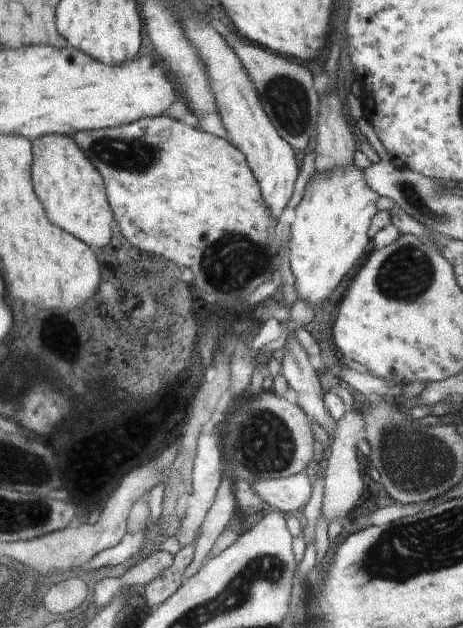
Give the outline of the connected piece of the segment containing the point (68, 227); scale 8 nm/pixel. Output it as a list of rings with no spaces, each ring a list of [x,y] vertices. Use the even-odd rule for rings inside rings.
[[[44,134],[32,141],[33,162],[31,167],[31,179],[34,191],[43,203],[47,218],[80,241],[84,241],[90,247],[104,247],[112,235],[110,223],[114,220],[111,205],[107,200],[103,177],[91,164],[87,156],[78,149],[78,144],[66,134]]]

